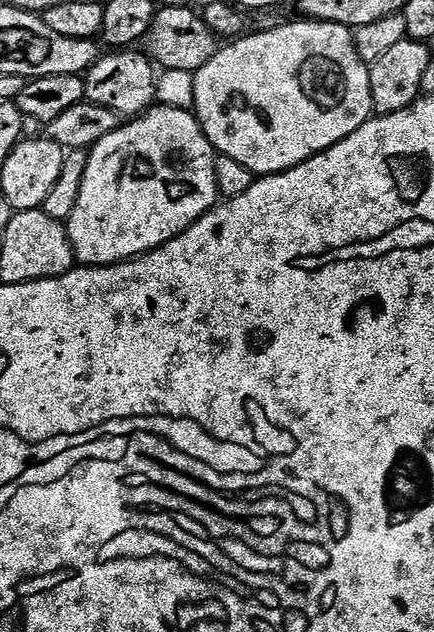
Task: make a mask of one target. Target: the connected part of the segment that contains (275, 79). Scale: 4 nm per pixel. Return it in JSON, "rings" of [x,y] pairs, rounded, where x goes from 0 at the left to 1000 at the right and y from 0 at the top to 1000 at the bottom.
{"rings":[[[657,35],[629,49],[565,54],[509,73],[498,89],[449,114],[447,180],[475,217],[505,244],[539,248],[590,280],[684,264],[806,217],[862,182],[850,101],[825,90],[813,51],[776,36],[691,35],[700,36]]]}

